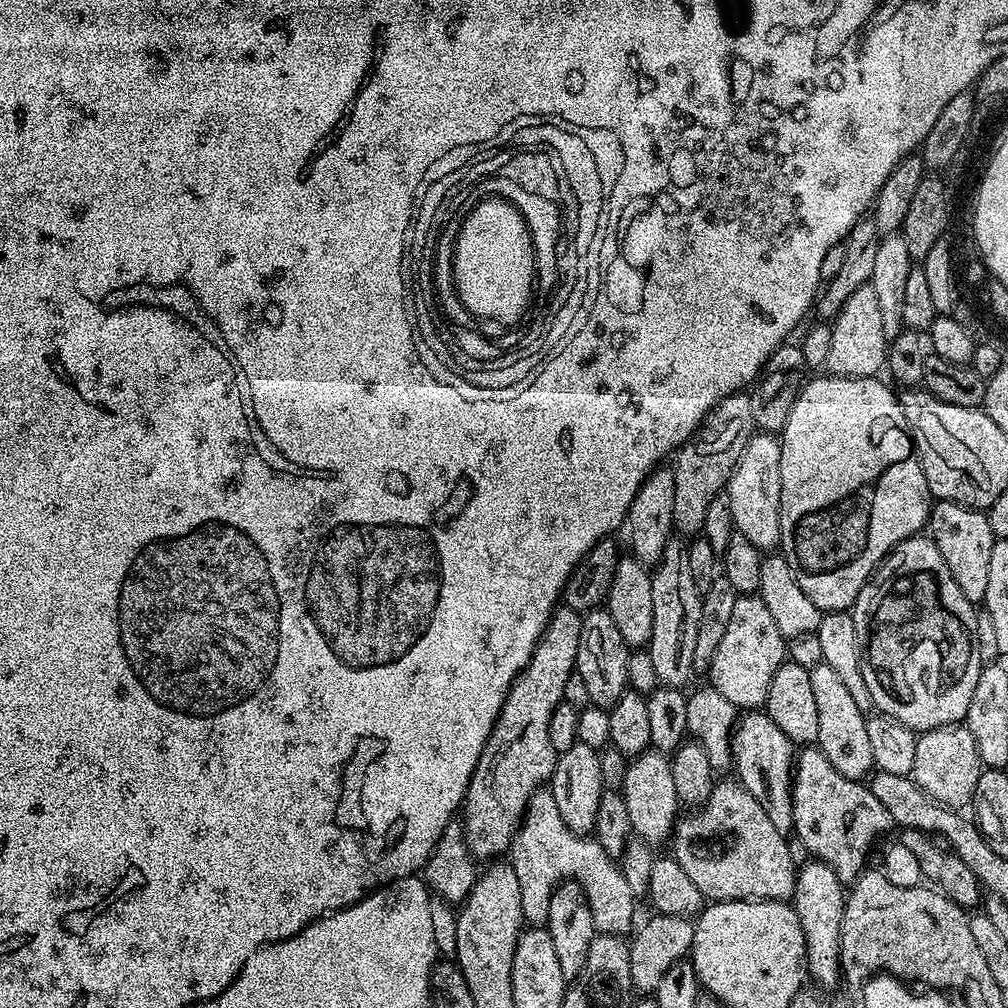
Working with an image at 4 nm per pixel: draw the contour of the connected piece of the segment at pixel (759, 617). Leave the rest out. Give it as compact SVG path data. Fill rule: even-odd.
M737 595L734 602L734 614L731 615L730 622L727 623L726 634L723 635L722 642L718 645L718 650L714 651L712 665L710 667L711 687L726 698L738 710L756 710L768 703L768 691L770 682L774 682L774 674L780 669L781 664L786 660L786 641L783 634L774 626L774 617L770 610L766 610L766 602L760 599L759 595L751 596Z

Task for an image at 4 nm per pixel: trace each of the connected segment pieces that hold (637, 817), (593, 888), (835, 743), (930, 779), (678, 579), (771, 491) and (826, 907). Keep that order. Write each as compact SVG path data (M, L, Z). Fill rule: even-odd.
M655 750L644 752L627 765L622 787L633 833L649 846L657 846L671 837L682 805L674 790L674 774L669 757Z
M537 790L532 795L532 801L528 803L528 808L524 812L524 820L516 829L516 836L512 840L510 863L514 874L518 874L518 887L522 894L522 914L529 925L547 925L548 907L553 892L565 882L575 882L579 884L585 898L588 899L592 917L601 933L623 937L633 931L632 919L636 916L638 900L630 894L630 886L626 882L624 871L613 857L606 854L606 850L595 838L575 832L564 821L562 814L558 814L558 806L554 802L551 791Z
M822 663L809 668L808 673L810 674L810 686L814 693L814 703L818 705L816 744L822 750L822 754L830 758L830 766L834 766L838 774L851 780L863 781L874 768L874 754L870 754L870 734L866 734L868 725L866 713L858 710L858 702L854 702L850 690L842 683L840 675L829 664Z
M949 724L947 728L935 728L917 735L914 750L914 770L911 779L923 792L930 794L932 800L945 806L967 805L978 786L982 771L978 746L974 734L968 727Z
M683 539L668 541L659 564L651 573L654 594L654 630L647 642L646 651L654 661L654 674L658 674L664 686L684 686L694 676L694 646L697 645L698 624L702 615L702 594L694 586L694 574L690 574L688 544Z
M757 431L748 439L736 471L728 480L726 493L730 498L735 531L742 533L750 543L757 546L776 546L780 543L781 462L779 439L775 435Z
M810 859L796 873L796 890L792 894L791 905L796 909L798 922L802 922L802 932L806 938L808 962L806 972L817 980L819 987L829 990L842 980L840 966L840 935L842 934L842 914L846 899L846 885L834 874L829 864Z

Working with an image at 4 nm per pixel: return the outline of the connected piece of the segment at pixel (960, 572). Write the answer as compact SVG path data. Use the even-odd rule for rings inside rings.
M936 500L931 505L926 528L938 550L942 550L942 558L946 566L950 566L950 574L954 574L954 582L958 582L962 594L966 594L972 604L979 605L986 598L990 550L997 541L996 535L990 530L987 515L979 508L967 508L949 500Z

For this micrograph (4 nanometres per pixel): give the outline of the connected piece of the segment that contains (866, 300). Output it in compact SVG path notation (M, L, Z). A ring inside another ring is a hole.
M866 283L850 298L830 324L830 358L826 365L827 371L834 376L876 376L879 368L886 364L886 337L882 326L882 308L878 306L878 297L874 294L871 283Z

